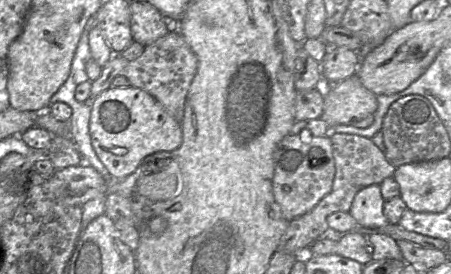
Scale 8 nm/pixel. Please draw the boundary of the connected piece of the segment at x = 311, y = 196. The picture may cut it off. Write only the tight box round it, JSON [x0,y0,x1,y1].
[272,134,335,221]

